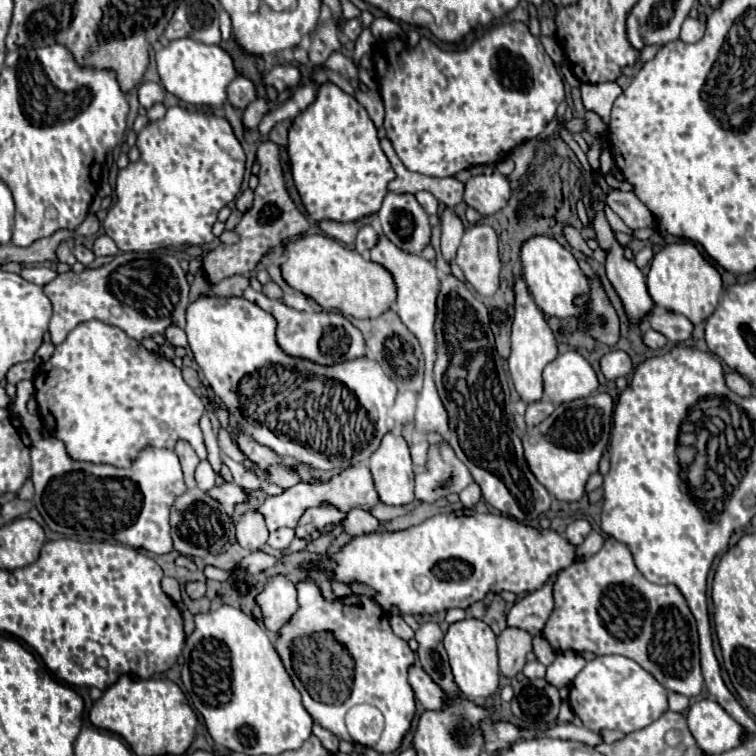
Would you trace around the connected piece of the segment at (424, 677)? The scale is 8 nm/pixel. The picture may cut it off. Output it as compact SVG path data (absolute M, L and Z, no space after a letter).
M416 663L410 667L408 681L416 693L416 699L430 711L442 711L446 707L446 695L440 685L432 681L432 677Z

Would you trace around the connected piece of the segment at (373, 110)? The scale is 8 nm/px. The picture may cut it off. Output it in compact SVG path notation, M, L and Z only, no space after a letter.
M355 87L355 98L364 105L364 109L368 111L370 119L374 121L374 125L376 127L382 127L384 105L382 105L382 99L380 99L380 93L378 91L361 91Z

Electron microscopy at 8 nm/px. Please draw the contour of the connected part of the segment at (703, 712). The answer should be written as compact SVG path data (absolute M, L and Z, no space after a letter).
M702 699L694 703L686 721L696 745L704 753L724 753L742 743L742 727L714 699Z

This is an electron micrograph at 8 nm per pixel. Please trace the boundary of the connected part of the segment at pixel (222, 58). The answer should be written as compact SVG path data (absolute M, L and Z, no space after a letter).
M174 39L156 53L156 69L168 93L190 105L222 107L226 101L226 87L236 77L232 57L220 45L206 45L194 39Z

